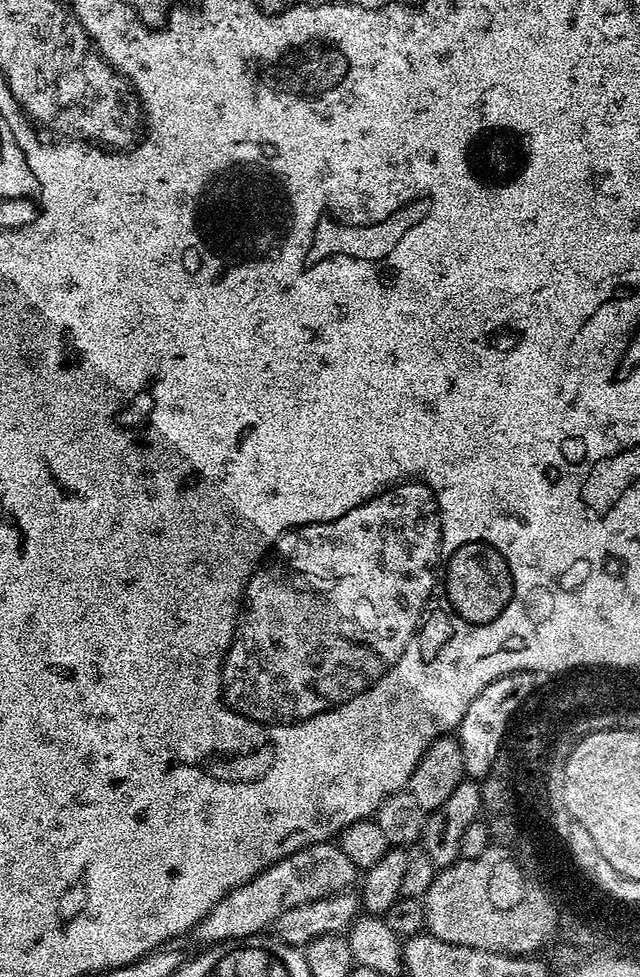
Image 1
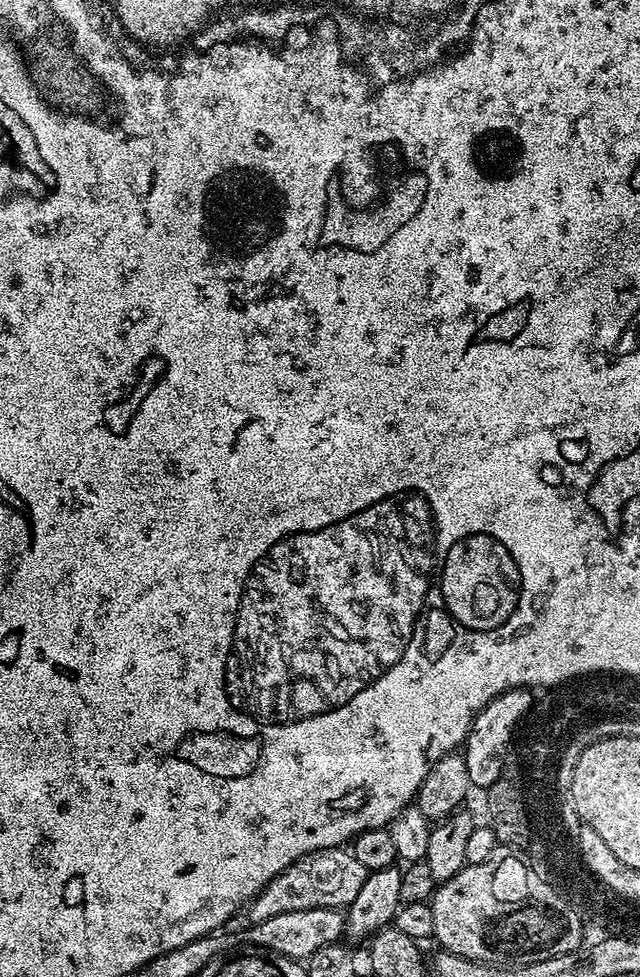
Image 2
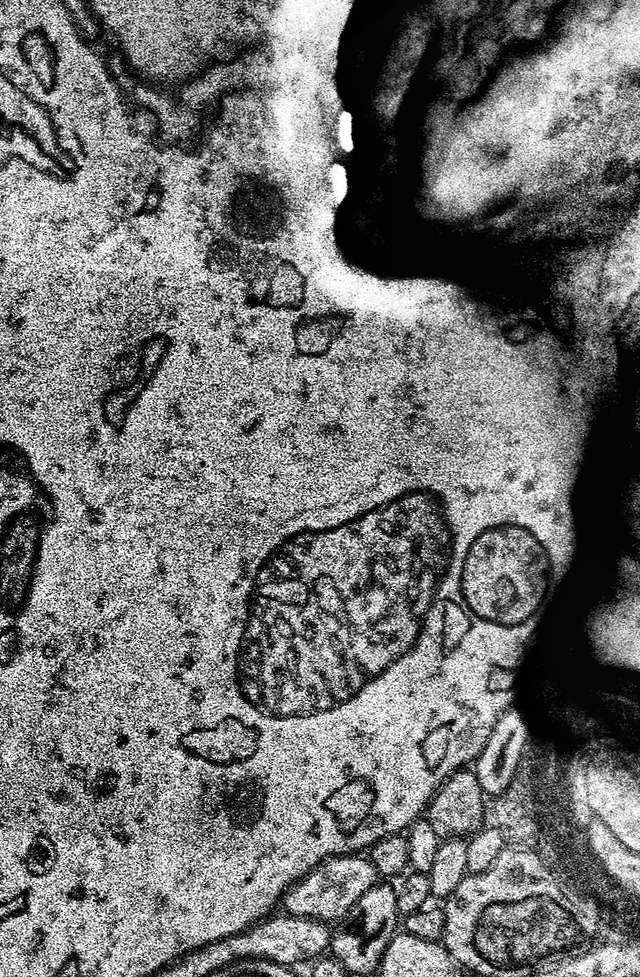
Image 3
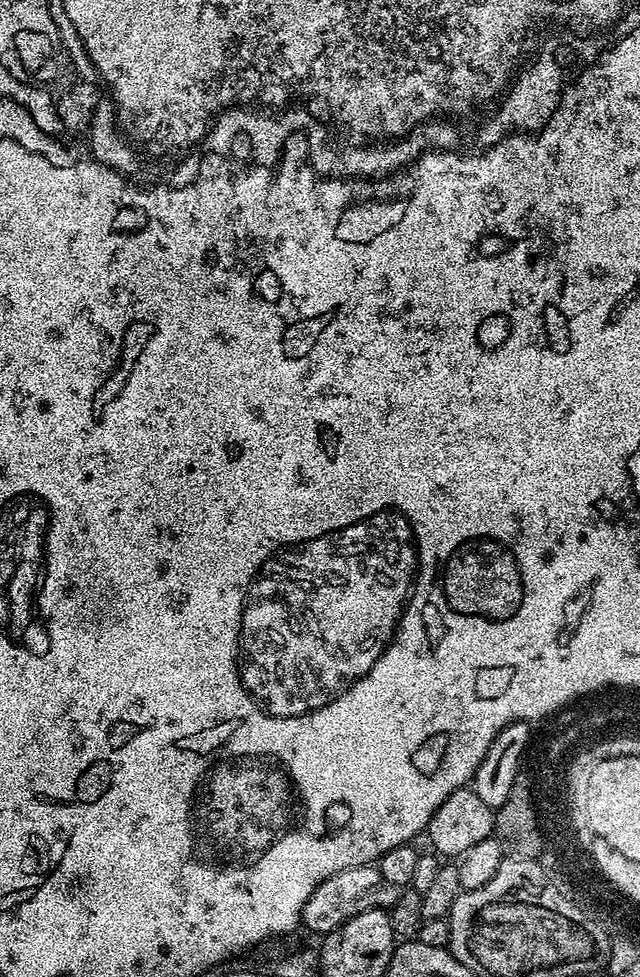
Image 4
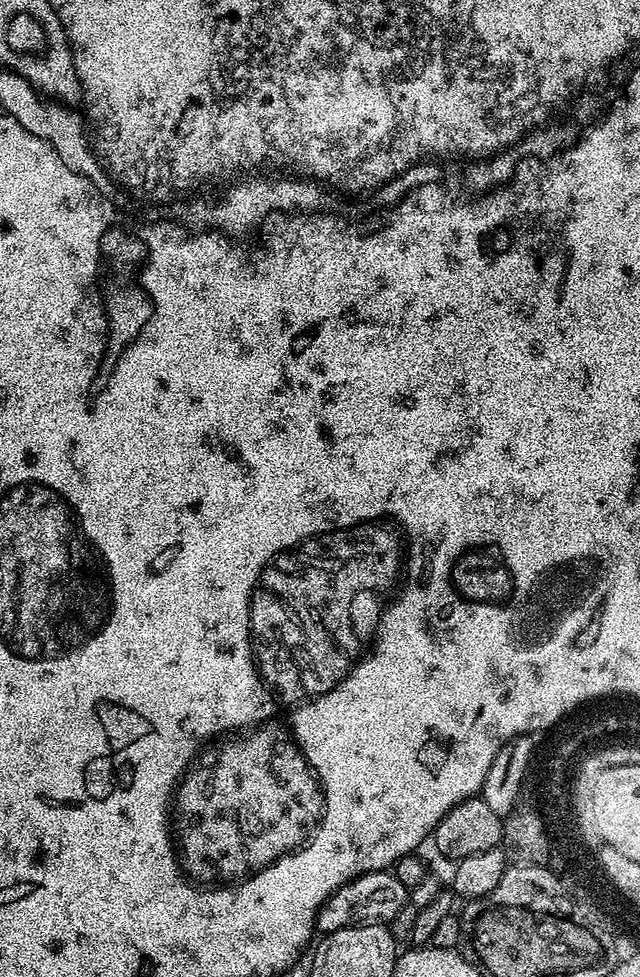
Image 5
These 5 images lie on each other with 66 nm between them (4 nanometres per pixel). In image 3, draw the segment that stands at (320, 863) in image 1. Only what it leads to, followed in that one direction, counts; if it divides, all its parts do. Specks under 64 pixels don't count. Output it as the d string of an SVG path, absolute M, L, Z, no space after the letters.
M367 855L332 856L314 870L301 876L282 897L282 908L290 916L309 916L315 920L333 922L344 920L348 911L356 905L368 890L378 883L374 866Z

